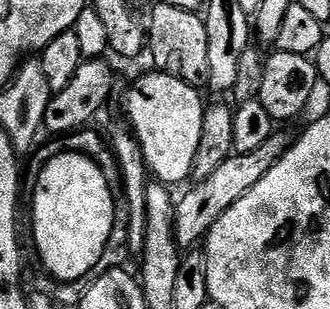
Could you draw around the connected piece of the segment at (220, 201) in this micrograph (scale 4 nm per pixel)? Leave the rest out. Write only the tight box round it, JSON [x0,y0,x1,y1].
[175,131,292,250]

